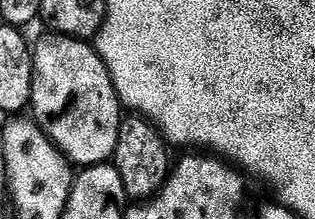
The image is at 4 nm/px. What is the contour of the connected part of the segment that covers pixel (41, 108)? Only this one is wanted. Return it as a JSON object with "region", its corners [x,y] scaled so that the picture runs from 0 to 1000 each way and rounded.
{"region":[[[162,142],[143,146],[143,169],[127,169],[98,210],[95,224],[95,283],[98,320],[95,352],[102,352],[102,425],[95,420],[95,516],[105,539],[121,557],[130,589],[152,612],[152,630],[175,653],[197,694],[203,694],[232,758],[276,763],[286,753],[324,753],[333,749],[365,703],[368,658],[375,653],[375,598],[381,594],[381,557],[387,548],[387,466],[375,429],[368,429],[368,402],[356,374],[356,347],[349,324],[337,306],[337,288],[317,247],[305,237],[302,219],[283,192],[251,187],[241,169],[203,169],[194,151],[168,151]]]}

